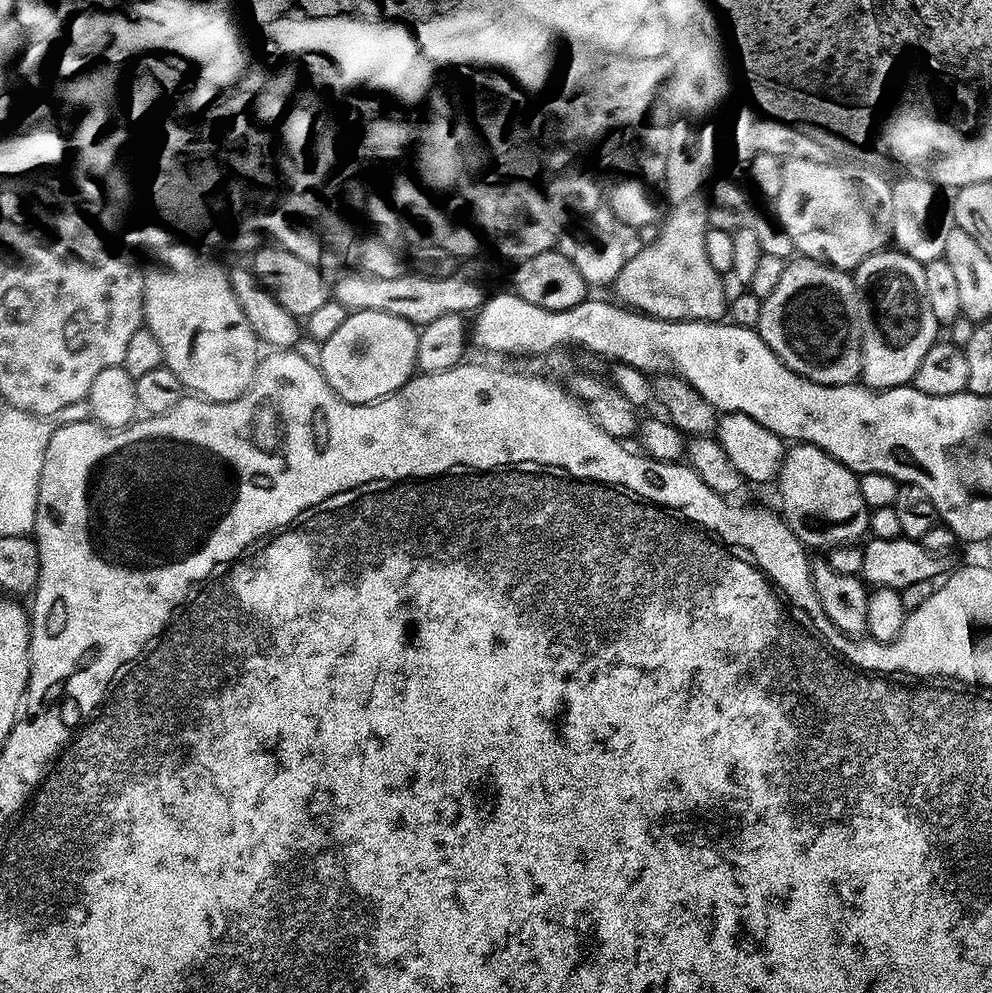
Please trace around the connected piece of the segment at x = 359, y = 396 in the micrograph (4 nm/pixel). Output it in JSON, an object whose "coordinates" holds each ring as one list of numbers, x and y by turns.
{"coordinates":[[378,310,348,312,342,326,319,345,318,367,328,387,347,404,373,404,408,383,417,367,420,333,415,324]]}

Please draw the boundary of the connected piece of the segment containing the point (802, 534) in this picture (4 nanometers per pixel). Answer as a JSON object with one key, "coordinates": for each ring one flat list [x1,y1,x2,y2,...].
{"coordinates":[[793,443,785,451,784,460,780,464,778,485,780,484,780,508,788,529,800,539,805,549,821,548,827,550,840,544,856,544,863,532,869,531,868,517,870,507,863,500,859,488,857,473,850,471,842,462,838,462,830,454,826,454,813,444]]}

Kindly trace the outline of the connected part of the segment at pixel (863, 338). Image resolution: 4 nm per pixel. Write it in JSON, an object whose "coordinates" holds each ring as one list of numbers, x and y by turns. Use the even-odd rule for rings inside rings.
{"coordinates":[[899,250,869,254,851,273,854,282,854,319,860,342,860,374,873,390,902,388,916,378,926,350,938,342,942,332,926,298,924,264]]}

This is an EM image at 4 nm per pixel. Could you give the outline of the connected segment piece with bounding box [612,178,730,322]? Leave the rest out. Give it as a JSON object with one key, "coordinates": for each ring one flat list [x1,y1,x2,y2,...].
{"coordinates":[[698,178,684,196,672,200,670,212,658,236,632,258,627,257,612,281,615,299,625,307,662,320,707,320,720,322,730,308,729,297,724,297,721,273,710,266,704,253,704,238,708,229,709,197,704,194,704,182]]}

